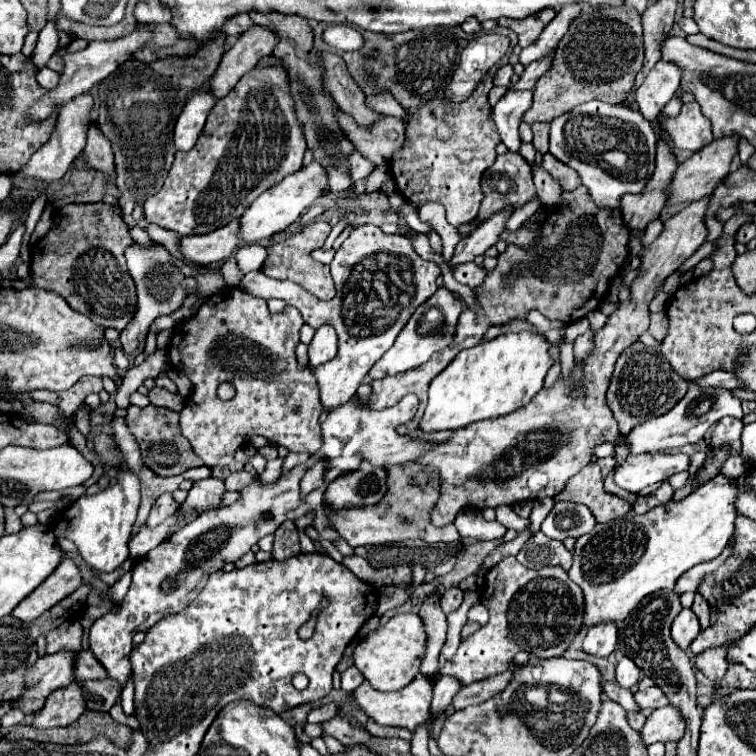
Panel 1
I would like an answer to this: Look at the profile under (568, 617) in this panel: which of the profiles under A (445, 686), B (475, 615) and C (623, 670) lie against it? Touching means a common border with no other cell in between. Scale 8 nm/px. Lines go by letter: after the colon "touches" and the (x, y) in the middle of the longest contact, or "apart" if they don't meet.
A: touches (453, 676)
B: touches (487, 612)
C: apart

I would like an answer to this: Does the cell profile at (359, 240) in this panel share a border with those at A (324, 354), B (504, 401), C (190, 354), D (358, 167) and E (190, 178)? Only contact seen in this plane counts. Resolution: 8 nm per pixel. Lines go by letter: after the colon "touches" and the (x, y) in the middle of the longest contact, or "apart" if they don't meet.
A: touches (337, 342)
B: apart
C: touches (318, 389)
D: apart
E: apart

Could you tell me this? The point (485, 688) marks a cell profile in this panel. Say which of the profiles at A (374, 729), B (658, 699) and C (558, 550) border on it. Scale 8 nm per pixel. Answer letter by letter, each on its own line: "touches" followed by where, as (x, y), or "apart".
A: apart
B: apart
C: apart

